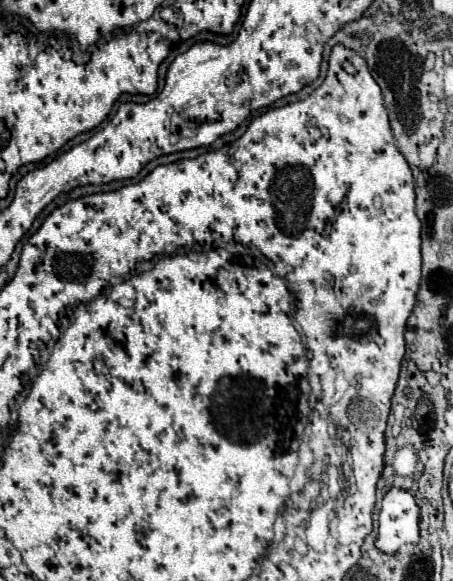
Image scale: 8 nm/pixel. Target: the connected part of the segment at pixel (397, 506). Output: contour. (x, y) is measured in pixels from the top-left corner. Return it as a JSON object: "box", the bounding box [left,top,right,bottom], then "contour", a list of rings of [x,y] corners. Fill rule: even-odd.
{"box":[374,487,420,555],"contour":[[[392,487],[382,499],[378,515],[378,537],[374,545],[388,553],[396,555],[402,545],[420,541],[420,507],[414,501],[414,495],[408,489]]]}

